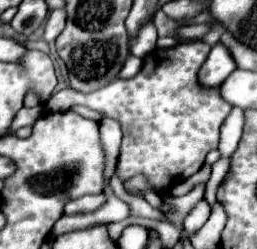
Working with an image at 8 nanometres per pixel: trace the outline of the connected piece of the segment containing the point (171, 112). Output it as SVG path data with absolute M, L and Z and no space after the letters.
M202 40L178 44L168 50L154 50L144 58L142 70L128 80L116 78L106 88L90 94L64 88L46 102L48 110L68 110L74 104L104 112L122 124L124 140L118 156L120 180L144 174L156 192L176 186L204 166L204 158L218 146L220 126L232 110L220 96L220 86L200 86L198 70L204 64L210 46Z

